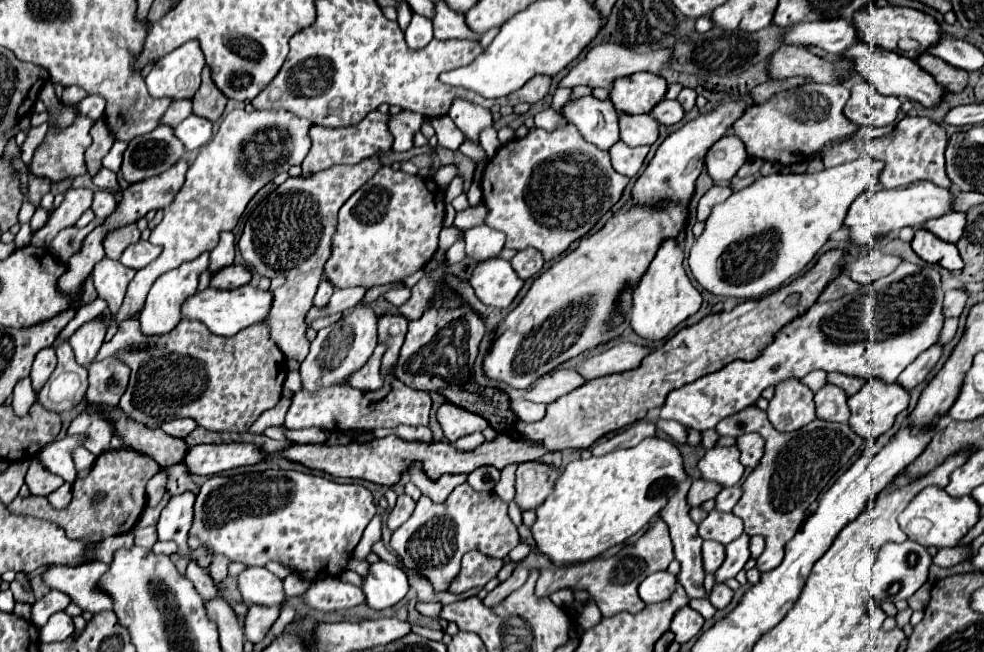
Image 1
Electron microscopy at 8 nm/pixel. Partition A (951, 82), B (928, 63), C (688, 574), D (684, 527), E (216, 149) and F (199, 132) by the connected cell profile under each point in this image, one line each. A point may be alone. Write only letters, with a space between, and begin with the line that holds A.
A B
C D
E
F

